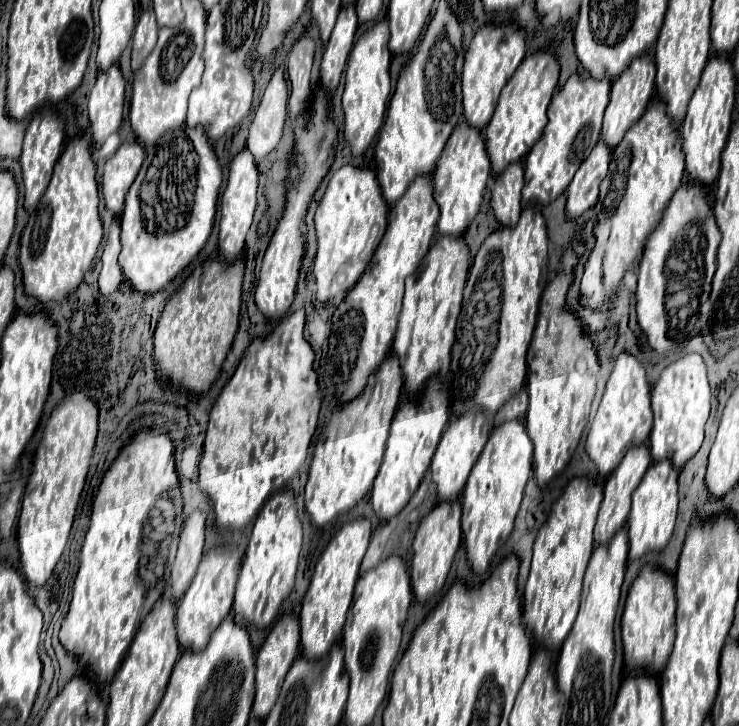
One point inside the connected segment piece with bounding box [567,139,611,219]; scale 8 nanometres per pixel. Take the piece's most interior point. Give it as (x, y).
(584, 189)

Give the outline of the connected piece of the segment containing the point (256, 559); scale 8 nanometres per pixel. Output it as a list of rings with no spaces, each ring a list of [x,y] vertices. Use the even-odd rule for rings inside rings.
[[[283,489],[283,491],[271,493],[271,497],[265,501],[265,505],[261,507],[255,519],[255,527],[253,527],[247,553],[243,557],[239,581],[237,581],[233,609],[247,623],[259,629],[265,629],[277,617],[281,601],[291,593],[295,583],[301,539],[303,539],[303,529],[301,529],[301,521],[297,519],[293,491]]]

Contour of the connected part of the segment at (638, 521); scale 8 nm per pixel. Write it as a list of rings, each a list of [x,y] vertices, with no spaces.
[[[655,461],[647,473],[643,475],[639,487],[633,493],[633,503],[627,519],[627,529],[629,529],[629,559],[639,559],[647,551],[659,551],[667,545],[675,519],[677,519],[677,471],[671,465],[671,461]]]

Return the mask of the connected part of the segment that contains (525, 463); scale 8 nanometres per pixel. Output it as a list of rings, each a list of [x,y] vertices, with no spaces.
[[[513,419],[497,425],[491,431],[485,449],[479,455],[479,461],[475,463],[475,469],[471,469],[471,477],[467,479],[463,491],[461,525],[467,547],[467,559],[477,575],[483,575],[487,571],[497,547],[505,542],[513,531],[513,521],[523,497],[525,483],[531,473],[531,455],[533,445],[525,431],[525,425],[523,421]]]

